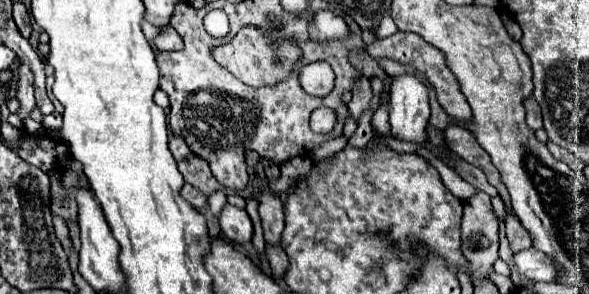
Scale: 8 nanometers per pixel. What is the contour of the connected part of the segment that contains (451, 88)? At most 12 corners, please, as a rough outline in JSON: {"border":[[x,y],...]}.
{"border":[[411,32],[367,46],[423,72],[449,116],[471,120],[457,78],[443,52]]}

